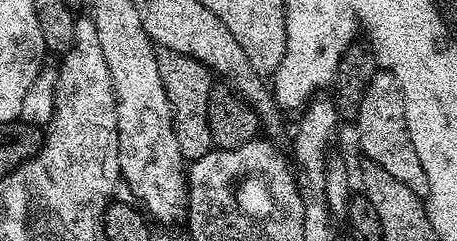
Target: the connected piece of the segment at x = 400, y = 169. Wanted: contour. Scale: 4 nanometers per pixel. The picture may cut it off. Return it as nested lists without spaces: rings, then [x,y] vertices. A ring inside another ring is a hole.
[[[376,71],[373,82],[369,82],[369,90],[365,90],[365,98],[361,98],[357,123],[359,123],[359,144],[367,155],[366,159],[393,174],[397,182],[405,182],[405,186],[409,186],[409,190],[413,190],[418,196],[426,197],[425,170],[421,166],[421,158],[417,158],[417,150],[413,150],[413,142],[409,142],[409,130],[405,122],[405,102],[401,86],[397,86],[397,78],[392,72]]]

